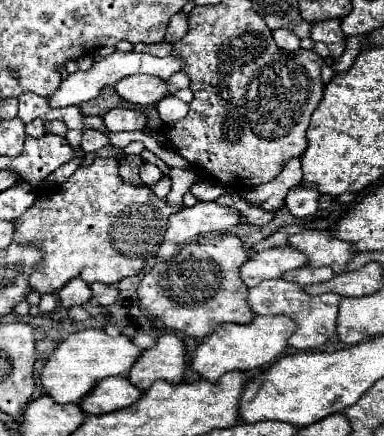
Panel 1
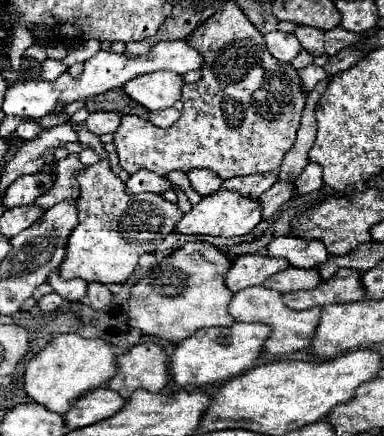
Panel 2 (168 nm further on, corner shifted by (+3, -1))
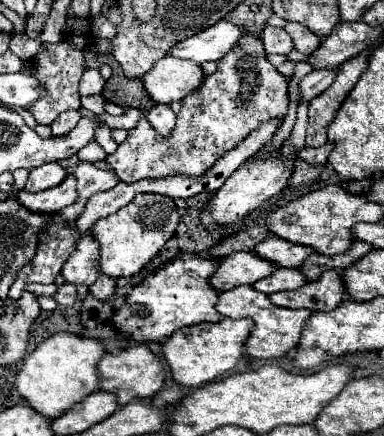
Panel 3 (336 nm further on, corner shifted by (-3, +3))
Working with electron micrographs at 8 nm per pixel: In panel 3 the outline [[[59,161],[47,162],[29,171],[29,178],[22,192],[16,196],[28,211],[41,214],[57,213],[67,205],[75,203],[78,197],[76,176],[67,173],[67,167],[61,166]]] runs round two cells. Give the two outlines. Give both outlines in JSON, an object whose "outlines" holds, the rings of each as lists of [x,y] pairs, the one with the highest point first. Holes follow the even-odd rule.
{"outlines":[[[[59,161],[47,162],[30,170],[24,190],[27,190],[27,192],[41,192],[62,184],[68,175],[68,168],[61,166],[59,163]]],[[[68,174],[62,184],[41,192],[27,192],[22,190],[16,196],[24,208],[28,211],[41,214],[57,213],[67,205],[75,203],[78,197],[76,176]]]]}

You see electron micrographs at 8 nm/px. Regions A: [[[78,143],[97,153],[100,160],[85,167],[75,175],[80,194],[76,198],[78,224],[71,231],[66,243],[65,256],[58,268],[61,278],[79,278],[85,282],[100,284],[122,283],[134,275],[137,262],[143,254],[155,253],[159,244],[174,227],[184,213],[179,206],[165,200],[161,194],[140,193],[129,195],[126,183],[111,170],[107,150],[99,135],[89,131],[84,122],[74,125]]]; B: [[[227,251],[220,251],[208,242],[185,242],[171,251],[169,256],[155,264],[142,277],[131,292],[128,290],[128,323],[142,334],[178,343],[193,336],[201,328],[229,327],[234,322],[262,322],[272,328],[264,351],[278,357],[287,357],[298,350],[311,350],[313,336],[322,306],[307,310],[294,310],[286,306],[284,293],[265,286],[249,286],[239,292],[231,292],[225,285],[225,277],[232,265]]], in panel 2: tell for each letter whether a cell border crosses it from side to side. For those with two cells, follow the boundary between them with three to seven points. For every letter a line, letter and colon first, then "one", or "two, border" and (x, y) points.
A: one
B: two, border (234, 293), (230, 299), (228, 311), (235, 321)

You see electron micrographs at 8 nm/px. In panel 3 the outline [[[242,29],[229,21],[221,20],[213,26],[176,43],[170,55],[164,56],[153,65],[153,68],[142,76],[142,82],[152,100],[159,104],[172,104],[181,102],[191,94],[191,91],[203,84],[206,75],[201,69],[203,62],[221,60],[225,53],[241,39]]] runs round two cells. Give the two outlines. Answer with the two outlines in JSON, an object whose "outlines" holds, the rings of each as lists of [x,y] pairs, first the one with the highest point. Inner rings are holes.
{"outlines":[[[[224,19],[176,43],[170,55],[179,59],[194,60],[200,65],[208,61],[218,62],[239,42],[241,35],[242,29]]],[[[168,55],[142,76],[142,82],[155,103],[170,105],[183,101],[205,78],[201,65],[194,60]]]]}

